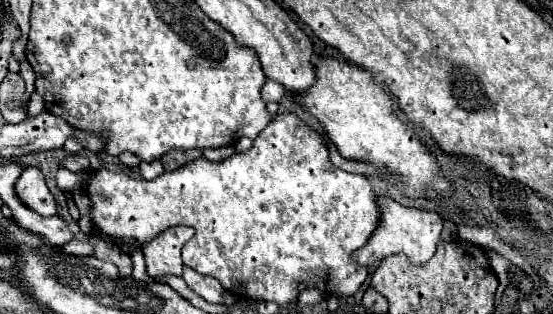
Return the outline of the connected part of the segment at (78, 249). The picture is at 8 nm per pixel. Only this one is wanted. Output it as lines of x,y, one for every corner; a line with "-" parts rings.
71,240
63,246
59,246
59,250
63,250
65,254
71,254
71,256
89,256
89,254
93,254
93,246
89,244
89,240
85,240
85,242

